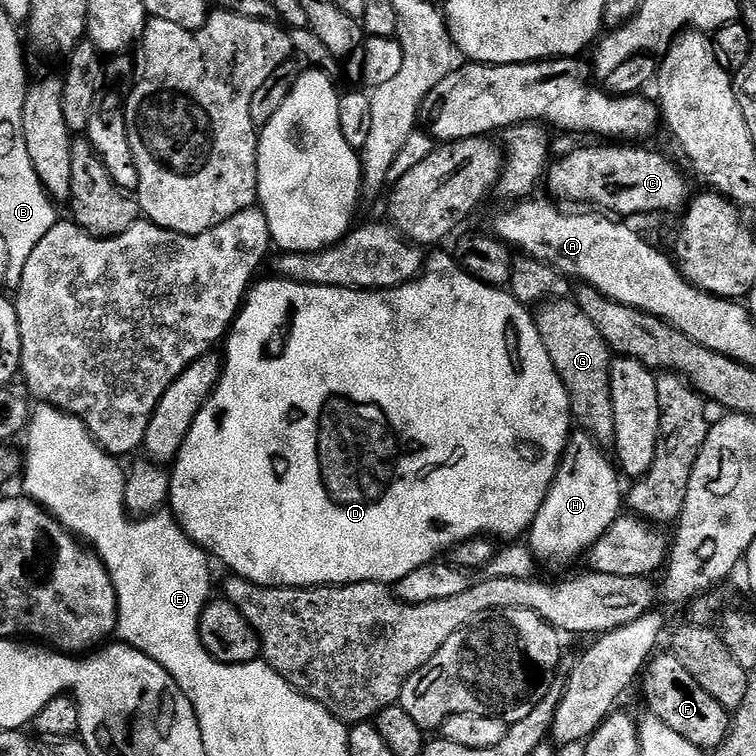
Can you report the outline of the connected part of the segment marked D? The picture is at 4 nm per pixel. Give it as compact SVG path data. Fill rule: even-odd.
M436 252L429 255L424 261L422 274L415 280L406 282L397 288L380 288L377 292L361 292L359 288L335 288L334 286L314 286L313 284L299 284L293 280L271 278L253 283L249 287L244 303L240 305L240 312L232 323L226 337L228 344L228 360L223 365L220 380L212 395L208 397L202 410L194 418L194 426L190 426L190 434L186 434L186 442L182 442L182 450L170 468L169 496L167 503L172 506L171 515L177 524L181 525L188 538L198 547L204 549L209 557L221 560L229 569L229 573L241 576L264 588L319 588L321 586L335 586L338 584L361 584L374 582L395 586L406 574L418 570L418 566L426 566L437 558L443 557L448 549L462 543L463 540L473 540L476 536L495 538L500 542L512 542L520 535L527 533L532 527L538 510L542 510L542 502L546 502L546 494L556 477L560 459L568 445L568 437L574 431L572 407L566 386L558 378L558 370L554 370L554 362L550 362L550 354L546 354L546 346L540 337L533 313L523 304L519 304L512 297L511 291L504 288L491 288L478 278L474 278L468 271L460 267L451 255Z

